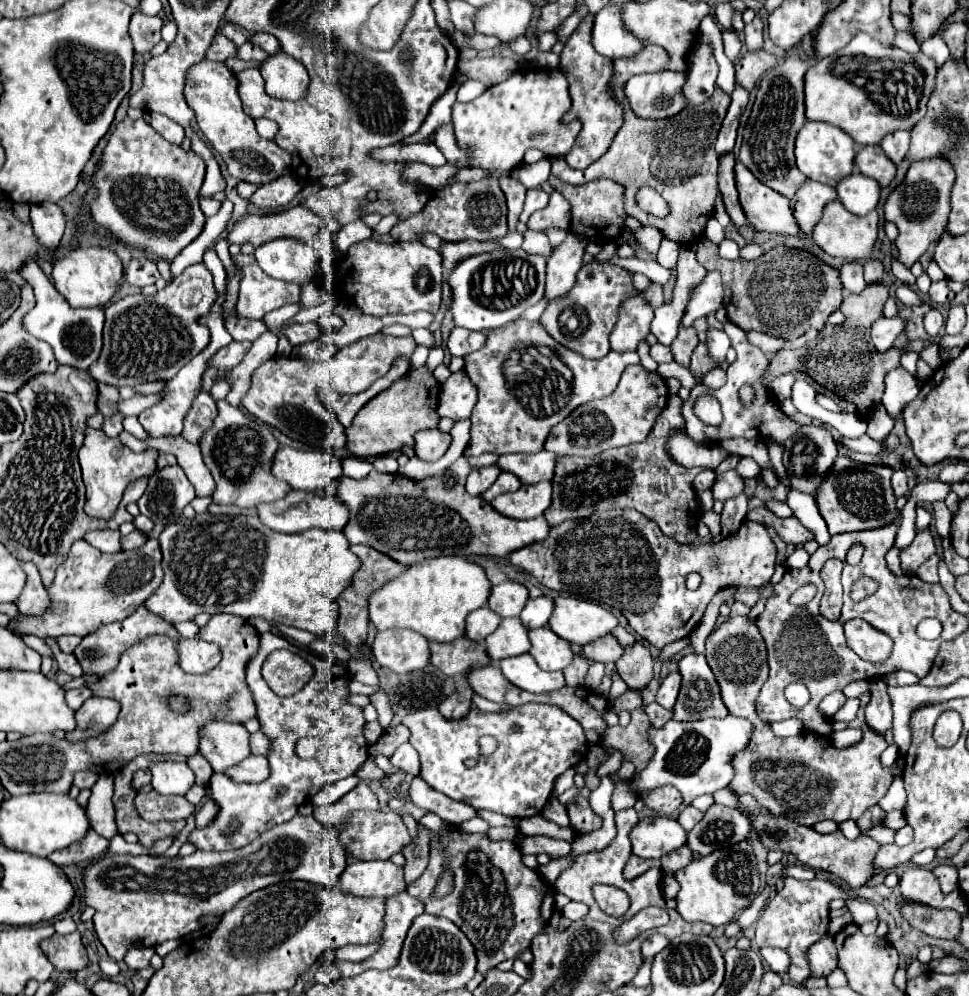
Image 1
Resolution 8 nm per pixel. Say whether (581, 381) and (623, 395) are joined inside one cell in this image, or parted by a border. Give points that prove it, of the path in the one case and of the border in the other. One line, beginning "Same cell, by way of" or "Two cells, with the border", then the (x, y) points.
Two cells, with the border (566, 418), (578, 406), (613, 394), (614, 390), (618, 387), (622, 372), (624, 372), (626, 366), (639, 365)

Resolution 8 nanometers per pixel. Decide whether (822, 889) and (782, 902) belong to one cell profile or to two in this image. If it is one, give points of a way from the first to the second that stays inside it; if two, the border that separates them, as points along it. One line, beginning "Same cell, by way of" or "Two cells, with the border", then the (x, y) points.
Same cell, by way of (822, 897), (795, 913)

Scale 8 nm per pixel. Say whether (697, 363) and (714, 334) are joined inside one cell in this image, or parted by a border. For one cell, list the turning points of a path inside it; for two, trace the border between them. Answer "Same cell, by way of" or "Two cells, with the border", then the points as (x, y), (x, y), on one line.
Two cells, with the border (705, 343), (709, 359), (713, 361), (713, 363), (716, 365)

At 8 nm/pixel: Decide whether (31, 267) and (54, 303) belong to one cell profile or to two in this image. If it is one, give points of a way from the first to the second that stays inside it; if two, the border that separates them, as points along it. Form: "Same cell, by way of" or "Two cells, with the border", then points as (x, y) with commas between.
Same cell, by way of (43, 291)

